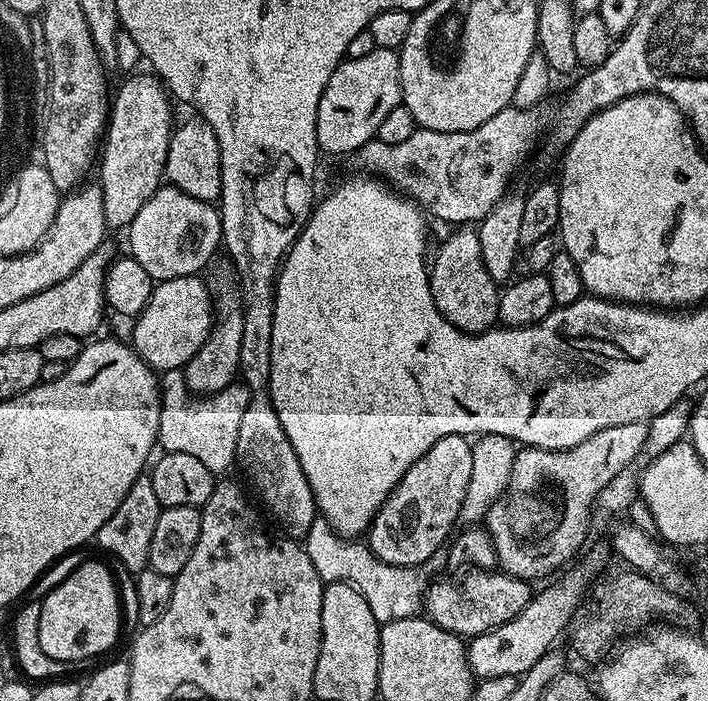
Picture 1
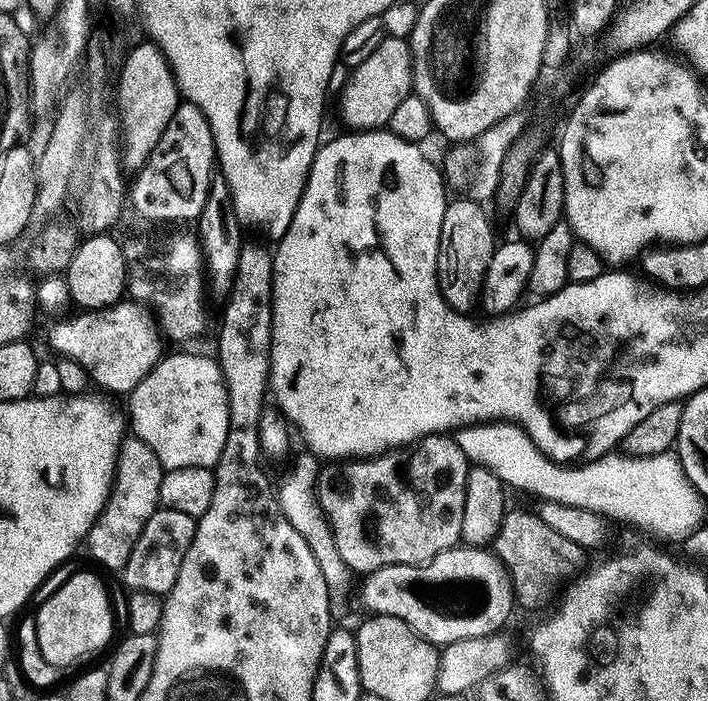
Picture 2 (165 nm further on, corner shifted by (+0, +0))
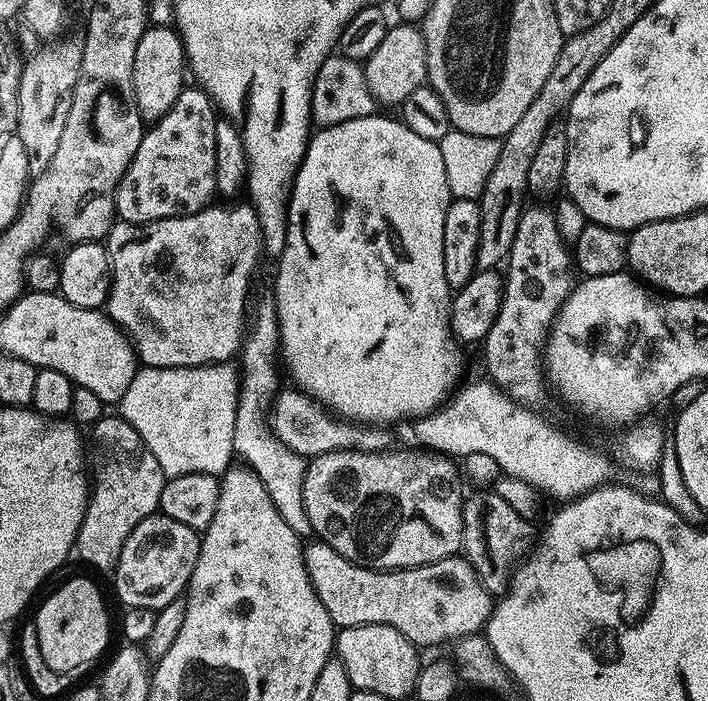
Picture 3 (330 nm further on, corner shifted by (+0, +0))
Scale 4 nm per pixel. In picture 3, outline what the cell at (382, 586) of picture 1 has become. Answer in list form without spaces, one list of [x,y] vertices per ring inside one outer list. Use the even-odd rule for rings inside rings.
[[[268,290],[260,296],[260,301],[255,301],[254,304],[254,316],[256,312],[256,321],[251,321],[250,327],[246,332],[246,339],[242,345],[242,351],[238,356],[238,368],[240,371],[240,405],[236,411],[236,421],[234,422],[234,453],[237,457],[240,456],[245,465],[251,469],[252,473],[257,476],[258,479],[262,482],[262,486],[266,486],[266,494],[270,494],[270,502],[274,502],[274,506],[278,506],[278,514],[282,514],[282,518],[286,518],[286,526],[290,526],[290,530],[294,530],[297,536],[304,538],[312,532],[312,527],[310,526],[310,518],[306,514],[306,506],[302,502],[302,486],[304,485],[304,475],[308,469],[308,460],[305,457],[298,455],[294,450],[290,450],[282,443],[276,436],[272,435],[269,425],[266,423],[266,409],[269,407],[269,404],[274,400],[277,394],[281,391],[282,385],[280,385],[280,376],[276,373],[276,356],[278,360],[278,353],[281,351],[282,345],[280,343],[280,319],[278,318],[278,310],[276,309],[276,293],[275,291]]]

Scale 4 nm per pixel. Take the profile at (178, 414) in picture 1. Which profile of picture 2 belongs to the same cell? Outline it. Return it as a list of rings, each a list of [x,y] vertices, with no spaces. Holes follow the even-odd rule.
[[[176,352],[165,355],[138,382],[138,386],[127,397],[127,417],[130,419],[130,432],[135,439],[146,442],[150,450],[158,457],[164,469],[181,468],[182,466],[198,466],[215,469],[218,458],[222,454],[222,446],[226,446],[226,434],[230,430],[230,402],[224,375],[219,363],[208,356],[199,356],[196,352]]]

